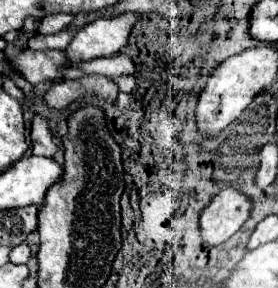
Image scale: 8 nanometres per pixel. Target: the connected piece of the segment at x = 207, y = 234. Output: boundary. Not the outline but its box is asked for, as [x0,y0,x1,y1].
[200,188,250,246]

